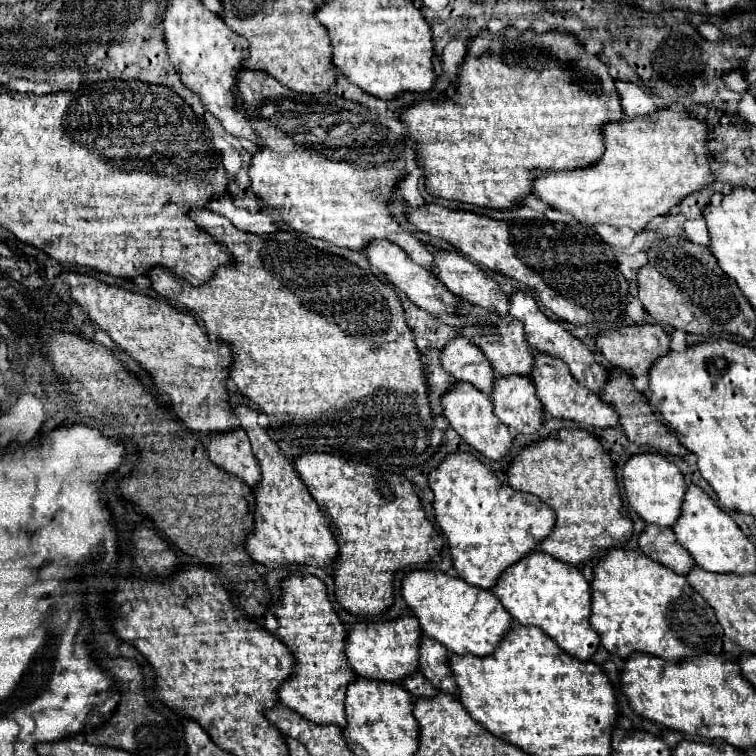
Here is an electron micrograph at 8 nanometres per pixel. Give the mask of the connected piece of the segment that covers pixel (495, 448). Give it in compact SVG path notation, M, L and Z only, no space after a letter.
M459 382L451 392L447 392L443 396L443 408L445 408L445 418L451 422L453 430L469 444L473 446L477 452L481 452L485 458L489 460L501 460L509 448L513 446L513 436L509 432L509 428L505 424L501 424L501 420L497 420L497 416L493 416L493 402L489 400L487 394L479 392L475 386Z

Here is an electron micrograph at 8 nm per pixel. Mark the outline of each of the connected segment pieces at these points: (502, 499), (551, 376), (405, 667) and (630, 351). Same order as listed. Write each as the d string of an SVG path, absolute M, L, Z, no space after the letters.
M461 452L447 456L447 460L435 472L429 474L429 486L435 494L433 502L435 516L449 542L451 558L459 576L471 586L483 590L491 590L493 584L509 566L517 564L521 558L531 554L541 544L541 540L545 540L551 534L551 528L557 518L555 512L547 504L543 504L537 496L513 490L511 486L501 482L499 476L473 454Z
M537 354L531 378L533 378L539 400L543 402L545 412L549 412L551 416L563 418L563 420L573 420L573 422L579 422L583 426L593 426L593 428L617 428L619 426L617 412L613 408L609 408L609 404L605 404L599 394L589 392L589 388L583 388L581 384L577 384L577 380L573 380L567 364L561 362L559 358L551 358L547 354Z
M405 614L393 622L357 622L345 640L345 654L349 664L361 678L379 682L401 682L405 676L417 672L417 644L421 644L421 628L415 616Z
M659 324L623 326L619 330L607 332L607 336L597 336L597 348L609 360L611 368L627 372L633 378L633 386L639 392L647 392L649 390L649 382L647 382L649 380L649 368L651 368L653 360L665 356L665 352L671 350L669 342L671 342L671 336Z

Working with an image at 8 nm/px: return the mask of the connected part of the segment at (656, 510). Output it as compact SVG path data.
M637 454L627 460L623 468L623 486L627 492L629 506L647 522L661 528L671 528L681 516L681 500L685 496L685 476L681 470L661 454Z

